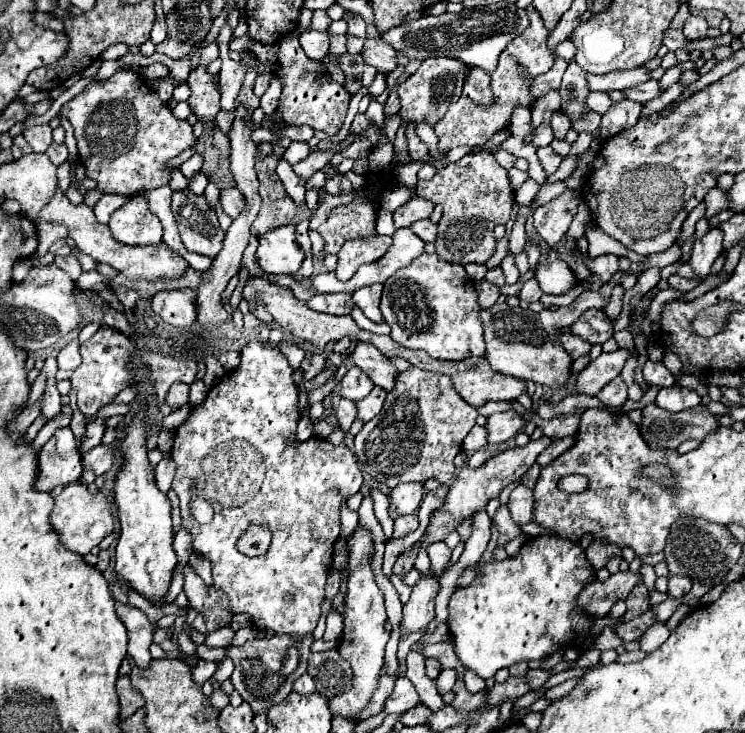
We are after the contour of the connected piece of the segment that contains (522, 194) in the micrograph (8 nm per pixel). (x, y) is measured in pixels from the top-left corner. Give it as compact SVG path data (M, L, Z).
M528 179L520 189L516 191L515 201L521 206L530 206L540 186L533 179Z

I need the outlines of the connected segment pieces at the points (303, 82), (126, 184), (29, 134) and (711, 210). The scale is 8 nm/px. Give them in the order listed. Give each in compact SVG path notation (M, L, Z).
M286 37L280 41L276 75L280 77L282 83L290 83L290 85L282 87L282 95L280 95L280 103L278 103L284 123L288 123L288 125L310 125L314 131L318 129L318 131L324 131L326 135L338 133L338 129L344 123L346 111L348 111L350 93L342 85L338 85L330 79L318 81L324 73L326 71L324 71L322 63L308 59L296 37Z
M118 71L104 85L90 83L60 109L60 115L74 127L78 159L86 169L86 177L96 179L104 193L132 197L142 189L168 185L170 169L164 169L164 163L196 145L192 125L178 121L158 99L158 93L146 87L134 71Z
M36 125L28 131L24 131L24 139L32 147L34 153L46 153L46 149L52 143L52 127L50 125Z
M716 187L704 197L704 203L706 203L706 219L710 219L710 217L714 217L716 213L728 209L728 199L726 199L724 191L720 191L720 189L716 189Z

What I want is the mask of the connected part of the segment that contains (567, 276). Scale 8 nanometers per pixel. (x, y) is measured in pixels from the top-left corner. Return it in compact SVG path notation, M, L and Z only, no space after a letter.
M538 261L534 279L544 293L552 295L562 295L576 285L576 275L564 261Z

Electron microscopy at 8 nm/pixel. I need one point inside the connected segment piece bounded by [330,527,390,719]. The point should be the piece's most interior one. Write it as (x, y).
(363, 640)

